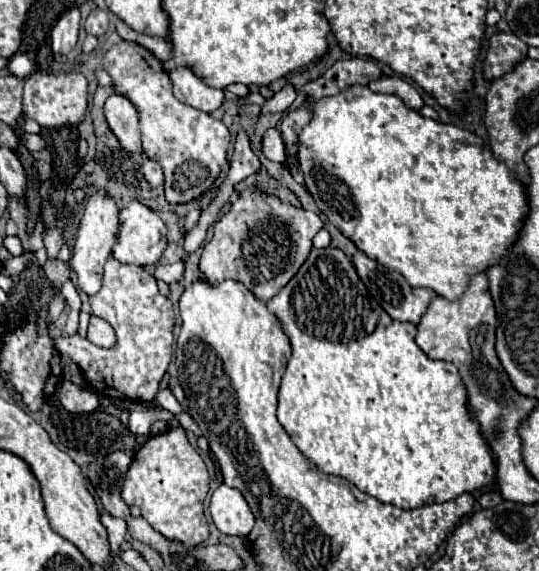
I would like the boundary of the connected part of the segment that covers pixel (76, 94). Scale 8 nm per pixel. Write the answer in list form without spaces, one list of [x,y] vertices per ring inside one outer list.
[[[32,72],[26,78],[24,86],[24,114],[34,118],[44,128],[62,128],[72,126],[78,128],[88,112],[88,80],[82,72],[60,72],[60,74],[46,74],[46,72]]]

